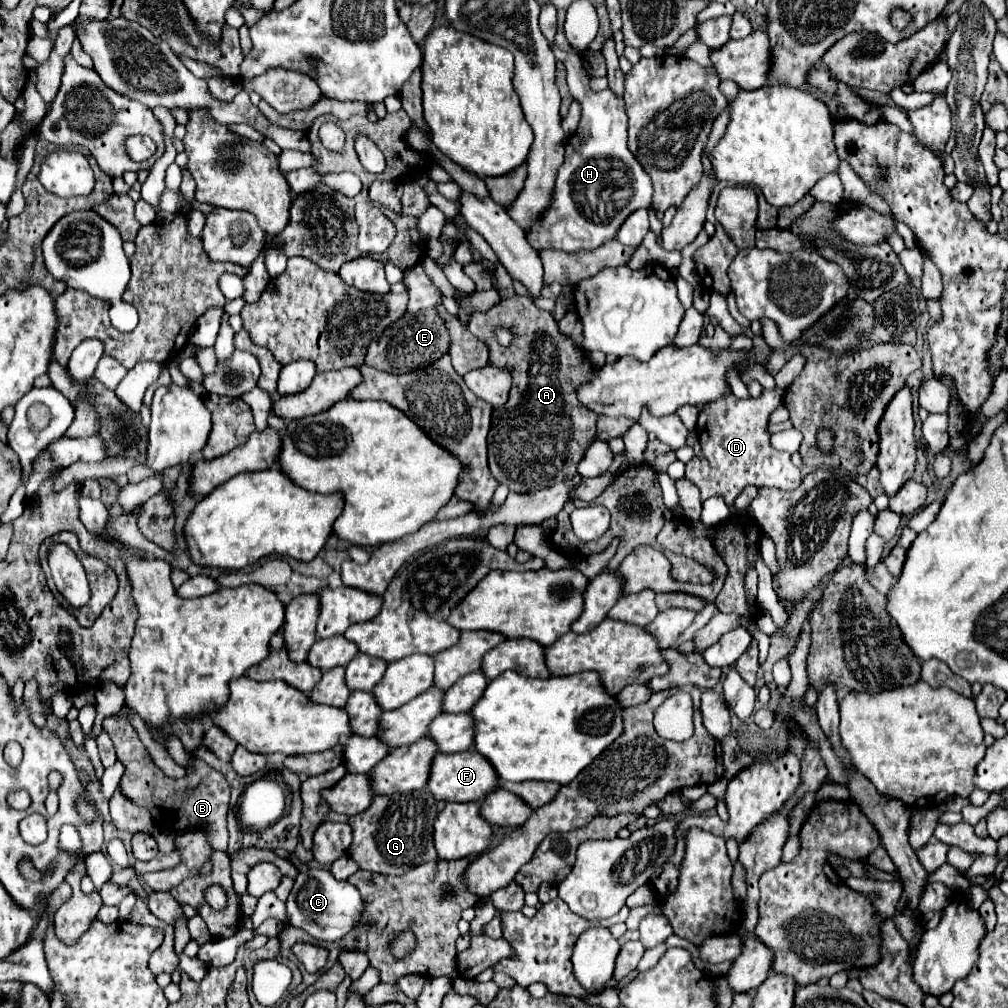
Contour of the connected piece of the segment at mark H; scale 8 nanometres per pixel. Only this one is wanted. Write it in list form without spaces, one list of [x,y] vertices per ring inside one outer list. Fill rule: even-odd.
[[[544,5],[539,15],[539,27],[546,37],[557,61],[566,65],[569,92],[582,105],[580,127],[566,143],[566,159],[558,171],[554,191],[554,207],[546,219],[534,227],[534,235],[526,235],[534,249],[562,249],[562,251],[588,251],[616,237],[622,223],[638,209],[652,205],[652,179],[630,153],[628,141],[628,115],[624,103],[610,91],[594,93],[588,85],[590,73],[584,69],[582,59],[574,51],[562,51],[554,45],[556,11]]]

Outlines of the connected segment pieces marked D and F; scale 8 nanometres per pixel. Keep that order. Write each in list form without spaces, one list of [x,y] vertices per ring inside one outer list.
[[[762,389],[758,399],[738,399],[730,391],[728,395],[702,407],[696,423],[702,451],[686,465],[686,479],[690,479],[700,489],[702,501],[718,495],[726,501],[734,515],[734,501],[746,485],[778,489],[794,489],[800,485],[800,469],[790,461],[788,453],[770,447],[770,435],[766,431],[768,415],[778,405],[782,405],[782,393],[782,389]]]
[[[474,751],[464,753],[436,753],[434,761],[430,765],[430,777],[428,777],[428,789],[436,801],[446,803],[466,803],[466,801],[482,801],[490,791],[494,791],[498,781],[494,779],[494,771],[490,771],[490,763],[482,759],[480,755],[474,755]]]

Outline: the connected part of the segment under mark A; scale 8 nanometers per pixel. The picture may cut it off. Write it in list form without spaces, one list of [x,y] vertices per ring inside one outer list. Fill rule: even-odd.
[[[520,295],[502,299],[486,313],[474,313],[468,331],[488,347],[490,365],[510,369],[512,373],[508,403],[494,409],[488,435],[492,477],[508,485],[514,493],[534,493],[576,475],[586,447],[596,439],[598,415],[590,415],[574,395],[574,387],[578,387],[582,379],[590,379],[590,357],[580,351],[570,337],[560,333],[558,323],[548,311],[538,309],[528,297]],[[498,315],[508,315],[514,333],[508,347],[498,345],[494,335]]]

